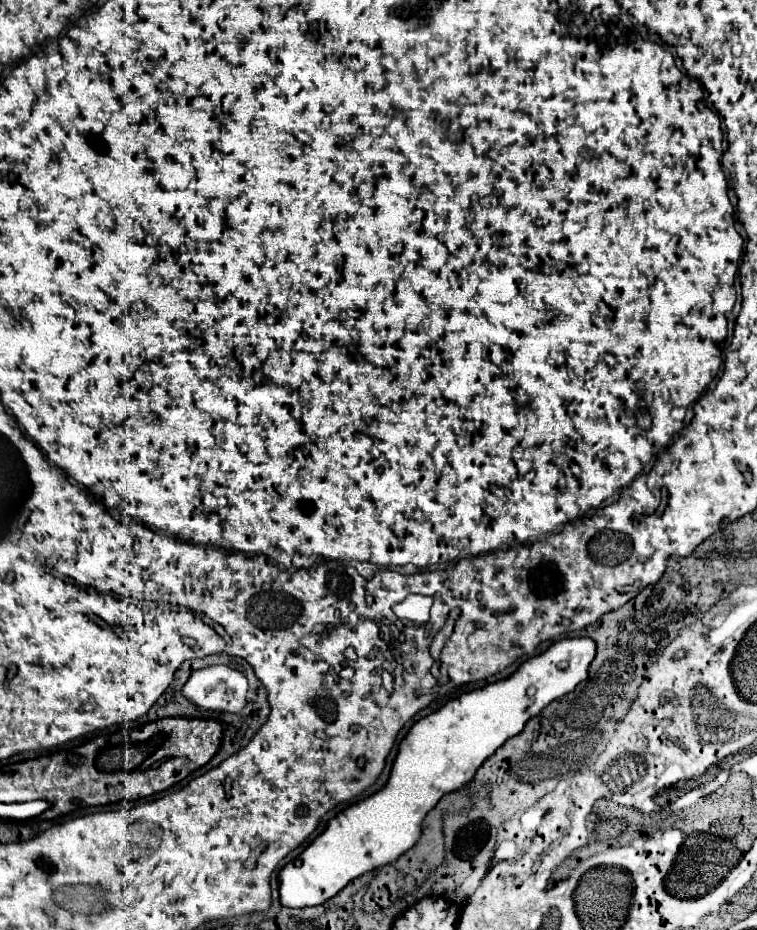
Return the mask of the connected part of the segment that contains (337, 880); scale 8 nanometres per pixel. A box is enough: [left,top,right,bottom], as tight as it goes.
[279,638,595,908]

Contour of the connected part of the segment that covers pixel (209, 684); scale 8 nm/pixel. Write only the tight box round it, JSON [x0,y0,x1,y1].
[183,666,247,712]

